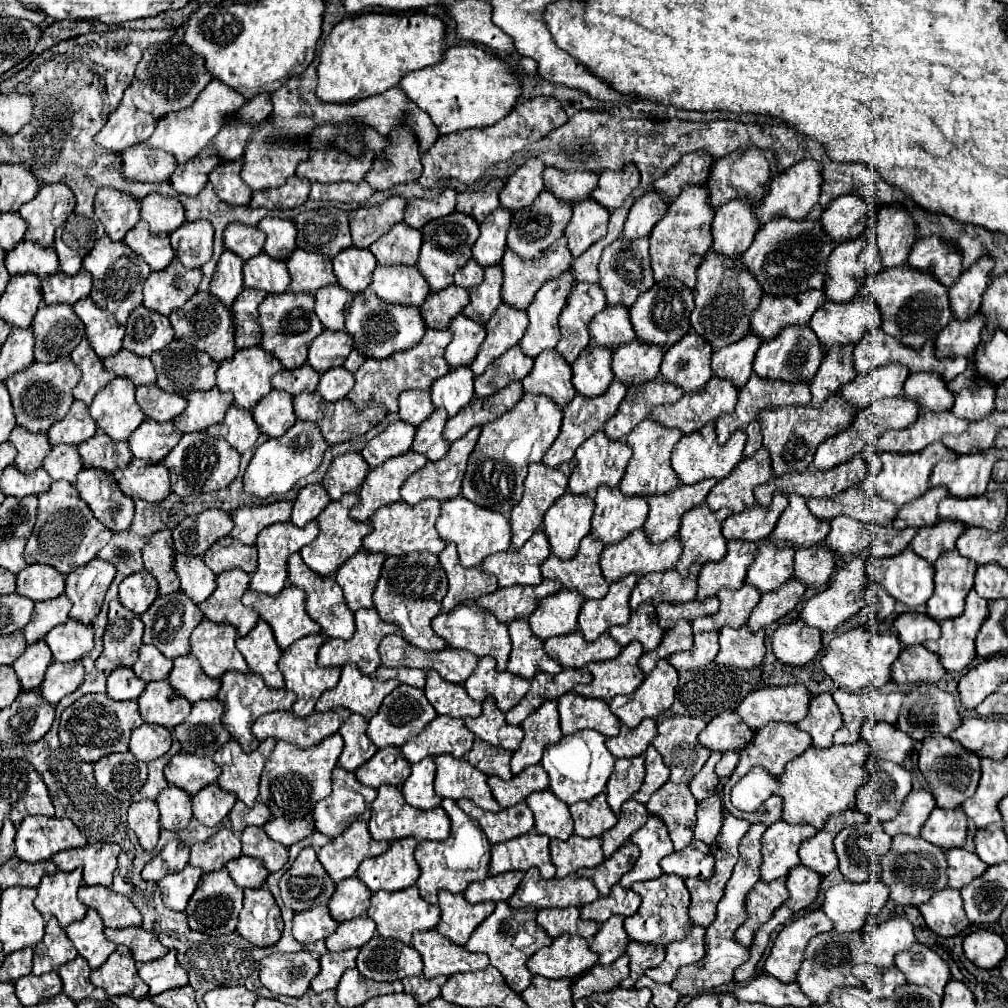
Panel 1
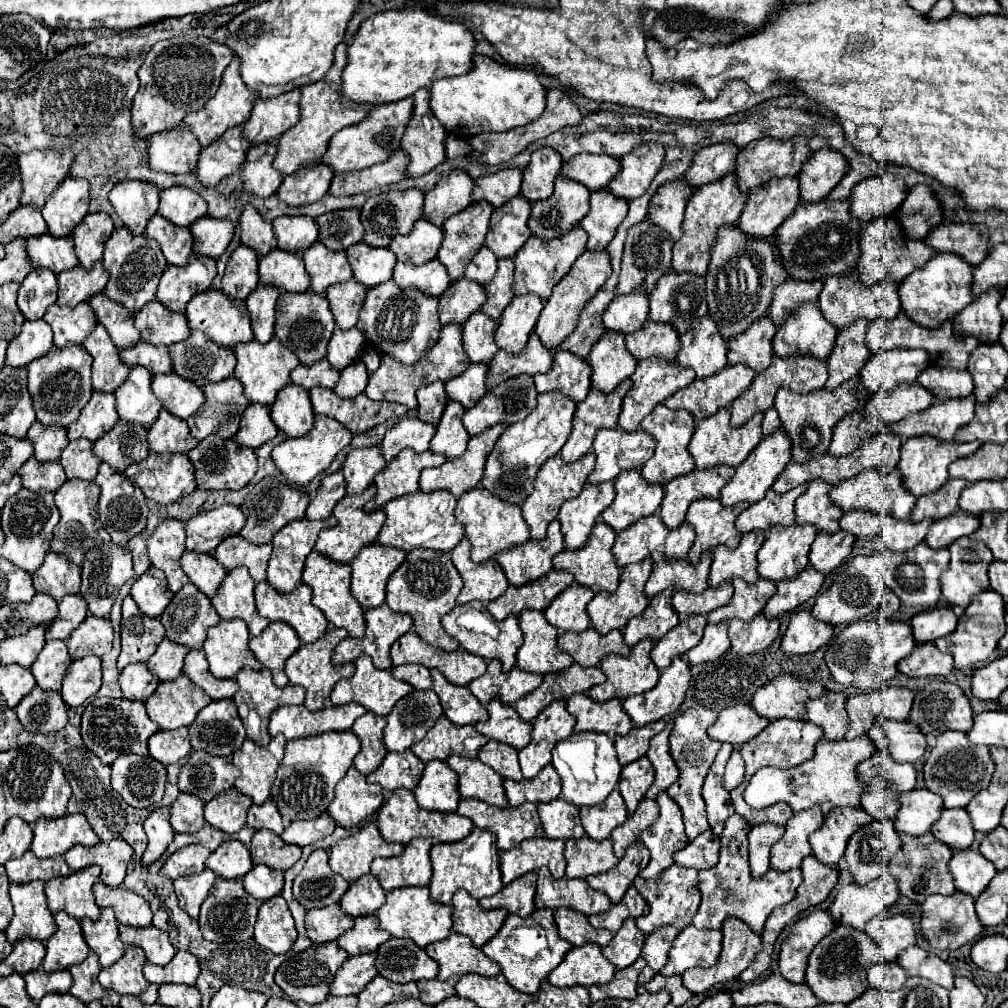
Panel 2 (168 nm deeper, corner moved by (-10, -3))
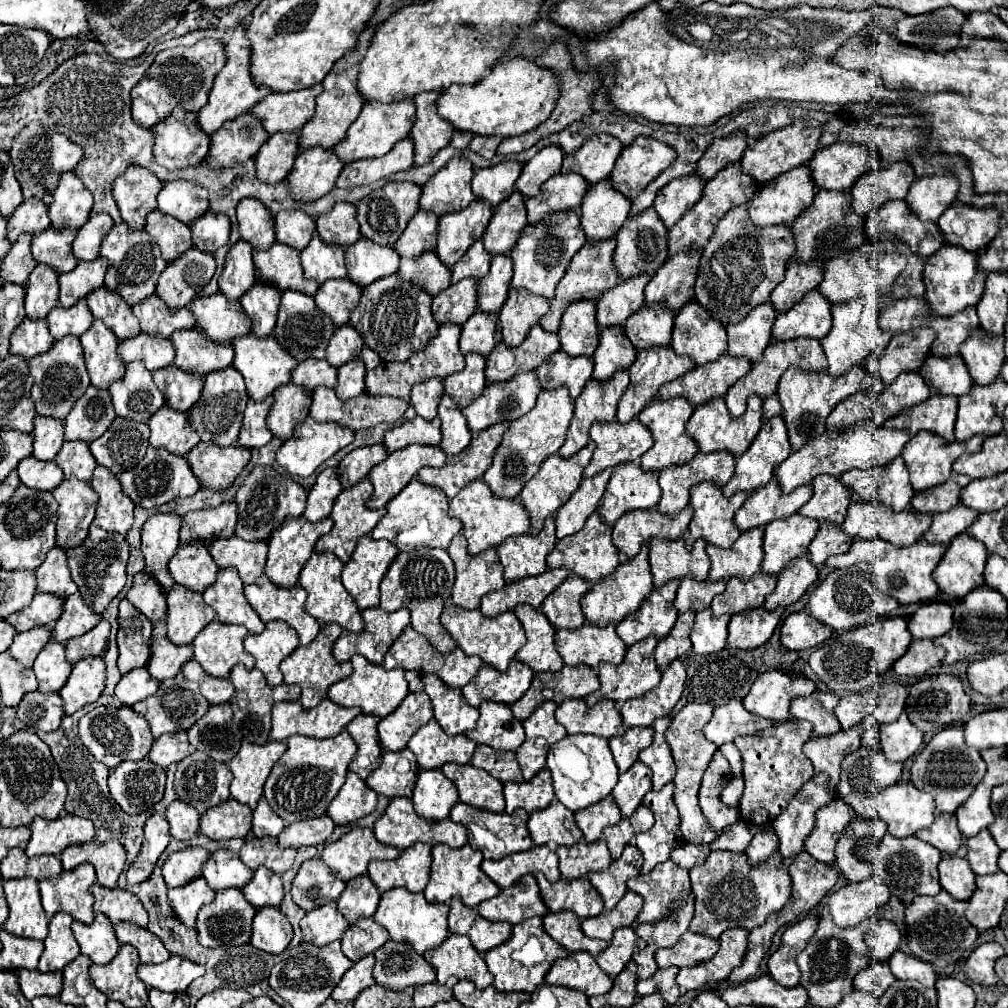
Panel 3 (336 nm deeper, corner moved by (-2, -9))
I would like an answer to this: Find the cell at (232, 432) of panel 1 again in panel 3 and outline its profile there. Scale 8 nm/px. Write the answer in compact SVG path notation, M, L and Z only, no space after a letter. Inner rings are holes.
M267 397L265 401L261 403L247 403L247 409L245 409L245 419L243 419L243 425L241 425L241 433L239 433L239 439L237 439L237 445L239 447L247 447L247 449L255 449L255 447L263 447L267 445L273 435L271 431L267 429L265 425L265 417L269 413L269 407L271 407L273 399Z

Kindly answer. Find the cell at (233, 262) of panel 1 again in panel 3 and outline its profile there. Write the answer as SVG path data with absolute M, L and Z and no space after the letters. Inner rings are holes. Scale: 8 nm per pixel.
M237 241L225 257L225 267L219 277L219 289L231 301L239 299L255 283L255 267L251 255L251 245Z

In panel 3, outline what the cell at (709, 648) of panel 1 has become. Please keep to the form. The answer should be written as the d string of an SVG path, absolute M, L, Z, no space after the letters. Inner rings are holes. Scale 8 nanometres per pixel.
M699 611L695 617L695 625L691 629L691 643L695 655L711 655L719 653L727 641L727 623L729 615L725 617L711 617L711 611Z

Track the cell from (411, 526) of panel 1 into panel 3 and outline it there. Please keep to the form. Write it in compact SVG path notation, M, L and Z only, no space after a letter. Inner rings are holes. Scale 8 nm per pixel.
M413 479L391 503L387 503L387 513L373 529L373 539L387 539L399 551L411 551L417 547L441 547L447 549L451 539L461 531L461 523L447 515L449 499L433 487L427 487Z

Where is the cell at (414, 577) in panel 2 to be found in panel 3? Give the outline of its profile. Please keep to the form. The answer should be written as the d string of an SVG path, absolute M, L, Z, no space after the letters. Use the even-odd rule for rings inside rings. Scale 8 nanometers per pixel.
M415 549L411 553L399 553L391 563L387 575L381 581L381 603L385 611L397 611L401 607L411 611L411 627L423 635L433 649L439 653L451 653L455 641L447 637L447 631L439 623L439 615L445 607L445 601L451 597L455 581L455 569L449 553L445 549Z

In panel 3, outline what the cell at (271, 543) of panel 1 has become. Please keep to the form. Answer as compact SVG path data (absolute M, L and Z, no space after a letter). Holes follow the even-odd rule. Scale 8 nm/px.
M287 517L285 523L281 527L277 527L267 545L269 545L269 555L267 555L267 567L265 567L265 575L269 577L269 581L277 587L283 587L283 589L291 589L297 585L297 579L299 579L299 571L301 567L305 565L305 561L309 559L309 555L313 553L313 547L317 543L317 539L325 533L329 533L333 527L333 521L331 517L323 519L323 521L317 521L317 523L309 523L305 521L305 517Z

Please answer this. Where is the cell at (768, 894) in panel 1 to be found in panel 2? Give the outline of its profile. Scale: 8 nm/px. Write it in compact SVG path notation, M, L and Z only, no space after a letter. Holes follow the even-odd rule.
M733 815L727 819L721 835L719 863L713 869L699 871L699 889L701 889L703 901L697 915L693 917L695 927L720 930L727 917L739 917L755 933L761 933L771 911L783 903L789 903L795 897L797 887L803 881L799 867L789 871L769 869L769 873L765 873L759 879L751 875L747 839L750 830L751 826L739 815Z

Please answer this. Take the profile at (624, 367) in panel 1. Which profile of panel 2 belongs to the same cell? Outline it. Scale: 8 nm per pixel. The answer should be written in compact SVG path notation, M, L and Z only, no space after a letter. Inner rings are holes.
M647 319L635 333L625 335L625 341L635 359L663 357L667 361L675 361L679 351L679 333L675 333L671 325L659 325L651 319Z

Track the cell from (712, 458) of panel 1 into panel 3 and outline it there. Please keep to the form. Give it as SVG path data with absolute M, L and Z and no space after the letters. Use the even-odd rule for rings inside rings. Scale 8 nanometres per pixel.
M751 395L751 399L747 401L747 411L735 419L729 415L727 407L725 407L725 399L715 399L715 403L707 403L707 407L697 407L687 423L687 435L697 443L701 453L717 453L717 451L727 451L731 453L735 459L739 459L751 445L751 441L755 439L755 435L761 429L761 399L755 395Z

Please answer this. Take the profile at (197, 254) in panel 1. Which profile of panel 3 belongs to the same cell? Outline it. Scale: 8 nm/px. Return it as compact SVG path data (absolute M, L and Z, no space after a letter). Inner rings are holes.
M205 213L191 223L193 247L199 251L215 253L219 247L227 245L231 233L231 221L227 215L211 215Z

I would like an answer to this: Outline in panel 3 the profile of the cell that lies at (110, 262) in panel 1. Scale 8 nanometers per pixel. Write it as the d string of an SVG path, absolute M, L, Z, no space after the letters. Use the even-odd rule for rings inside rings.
M125 223L113 225L109 235L101 243L99 257L107 259L107 263L109 263L109 269L105 275L105 287L109 291L119 293L129 307L139 305L143 299L147 299L149 295L155 293L157 279L167 265L159 253L157 243L145 231L133 231Z

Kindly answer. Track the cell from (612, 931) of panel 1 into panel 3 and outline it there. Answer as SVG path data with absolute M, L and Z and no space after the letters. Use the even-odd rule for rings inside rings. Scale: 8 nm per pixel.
M619 927L613 933L613 939L611 939L609 947L603 953L599 953L595 959L597 959L597 965L609 977L615 977L631 961L633 953L641 951L643 947L645 947L645 943L643 943L643 939L637 937L633 927Z

